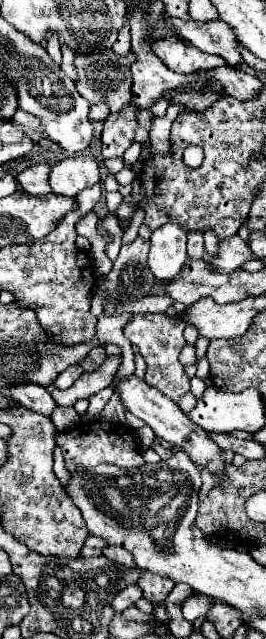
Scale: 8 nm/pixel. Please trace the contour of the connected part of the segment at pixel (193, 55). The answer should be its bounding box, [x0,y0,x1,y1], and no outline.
[153,36,225,74]

